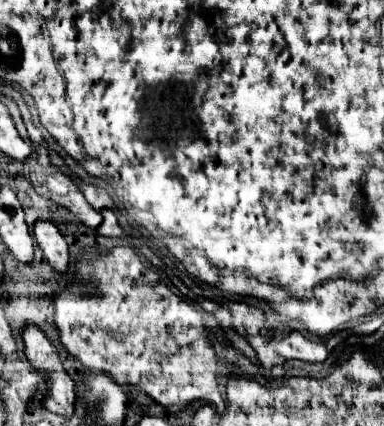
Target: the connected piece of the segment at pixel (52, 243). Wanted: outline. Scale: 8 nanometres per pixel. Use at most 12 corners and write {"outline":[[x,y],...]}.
{"outline":[[37,222],[37,238],[45,258],[65,274],[69,246],[51,222]]}

